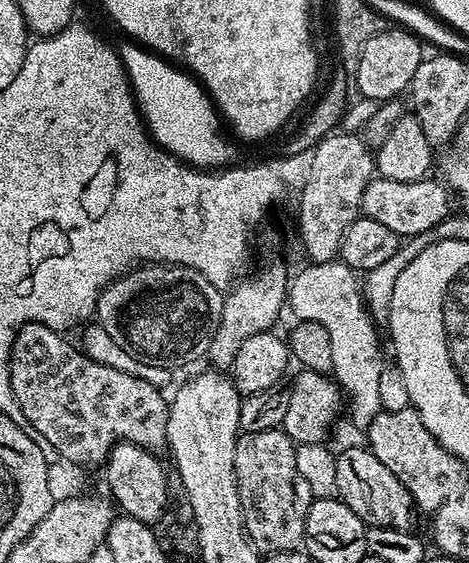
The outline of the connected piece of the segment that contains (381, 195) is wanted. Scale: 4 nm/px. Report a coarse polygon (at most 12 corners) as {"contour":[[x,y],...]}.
{"contour":[[377,176],[360,212],[401,239],[449,216],[439,180]]}

